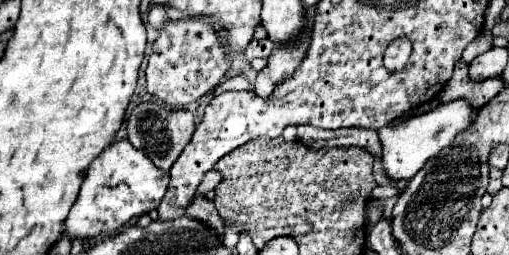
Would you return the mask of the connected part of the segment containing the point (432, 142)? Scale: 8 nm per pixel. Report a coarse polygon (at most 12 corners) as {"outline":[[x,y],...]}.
{"outline":[[463,100],[377,130],[391,180],[411,180],[471,126]]}

